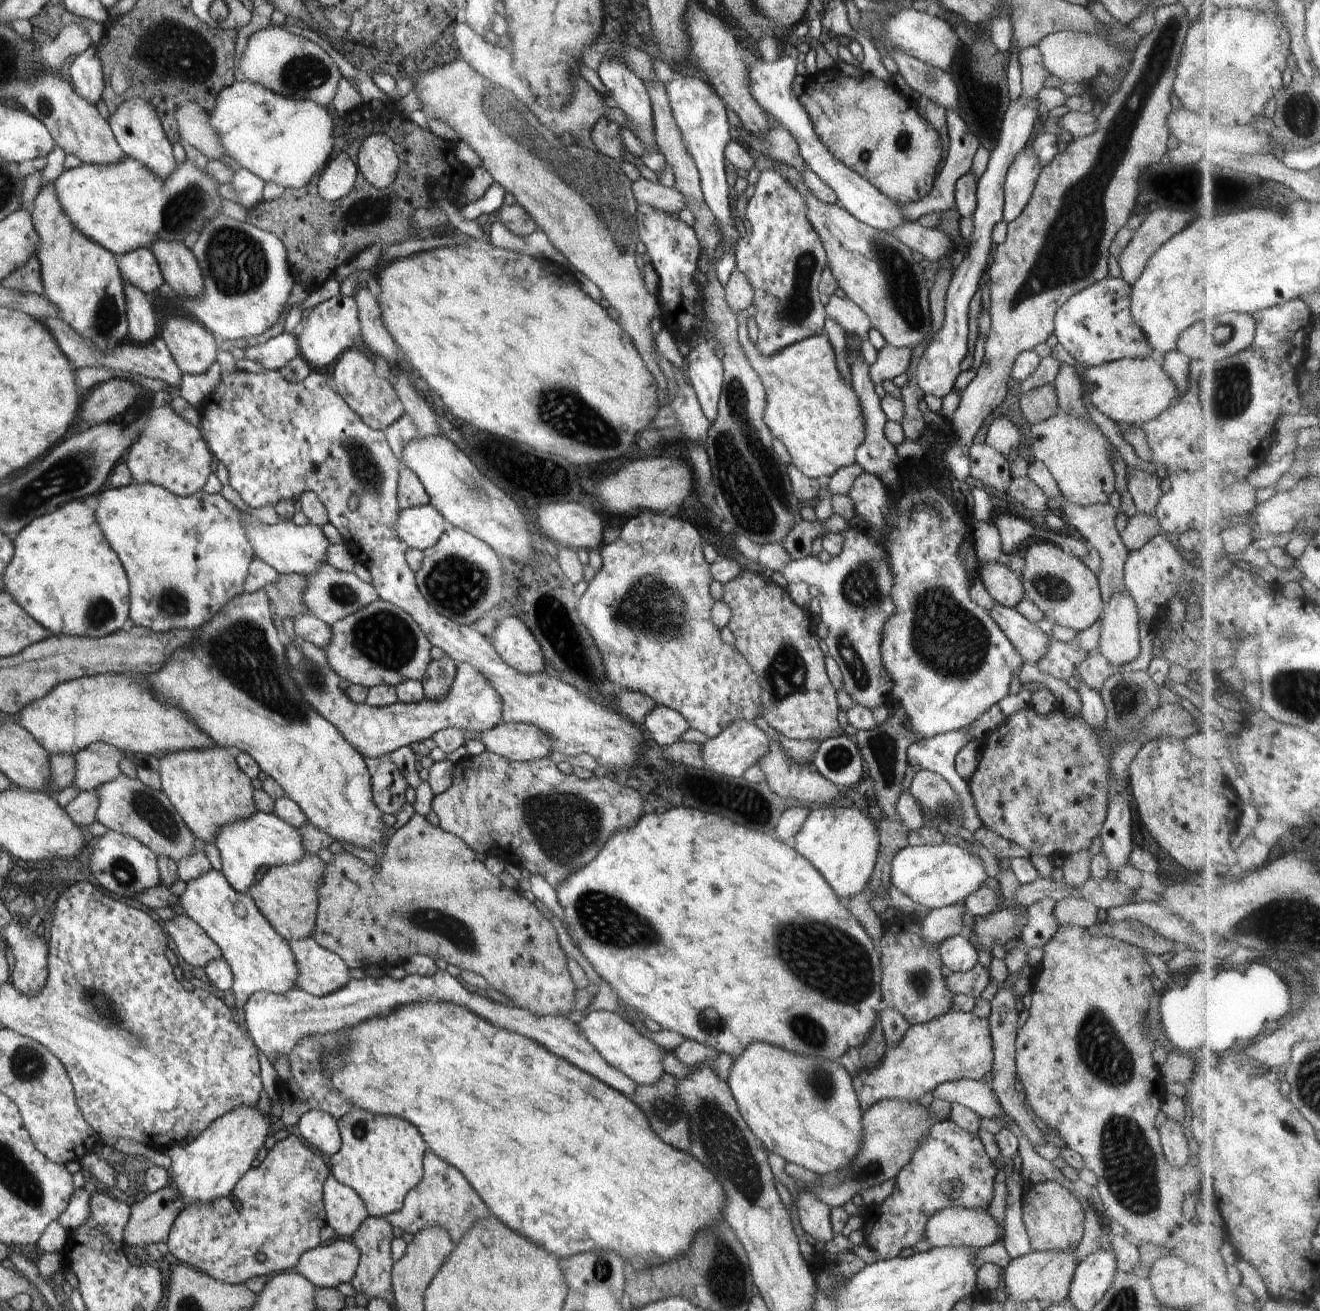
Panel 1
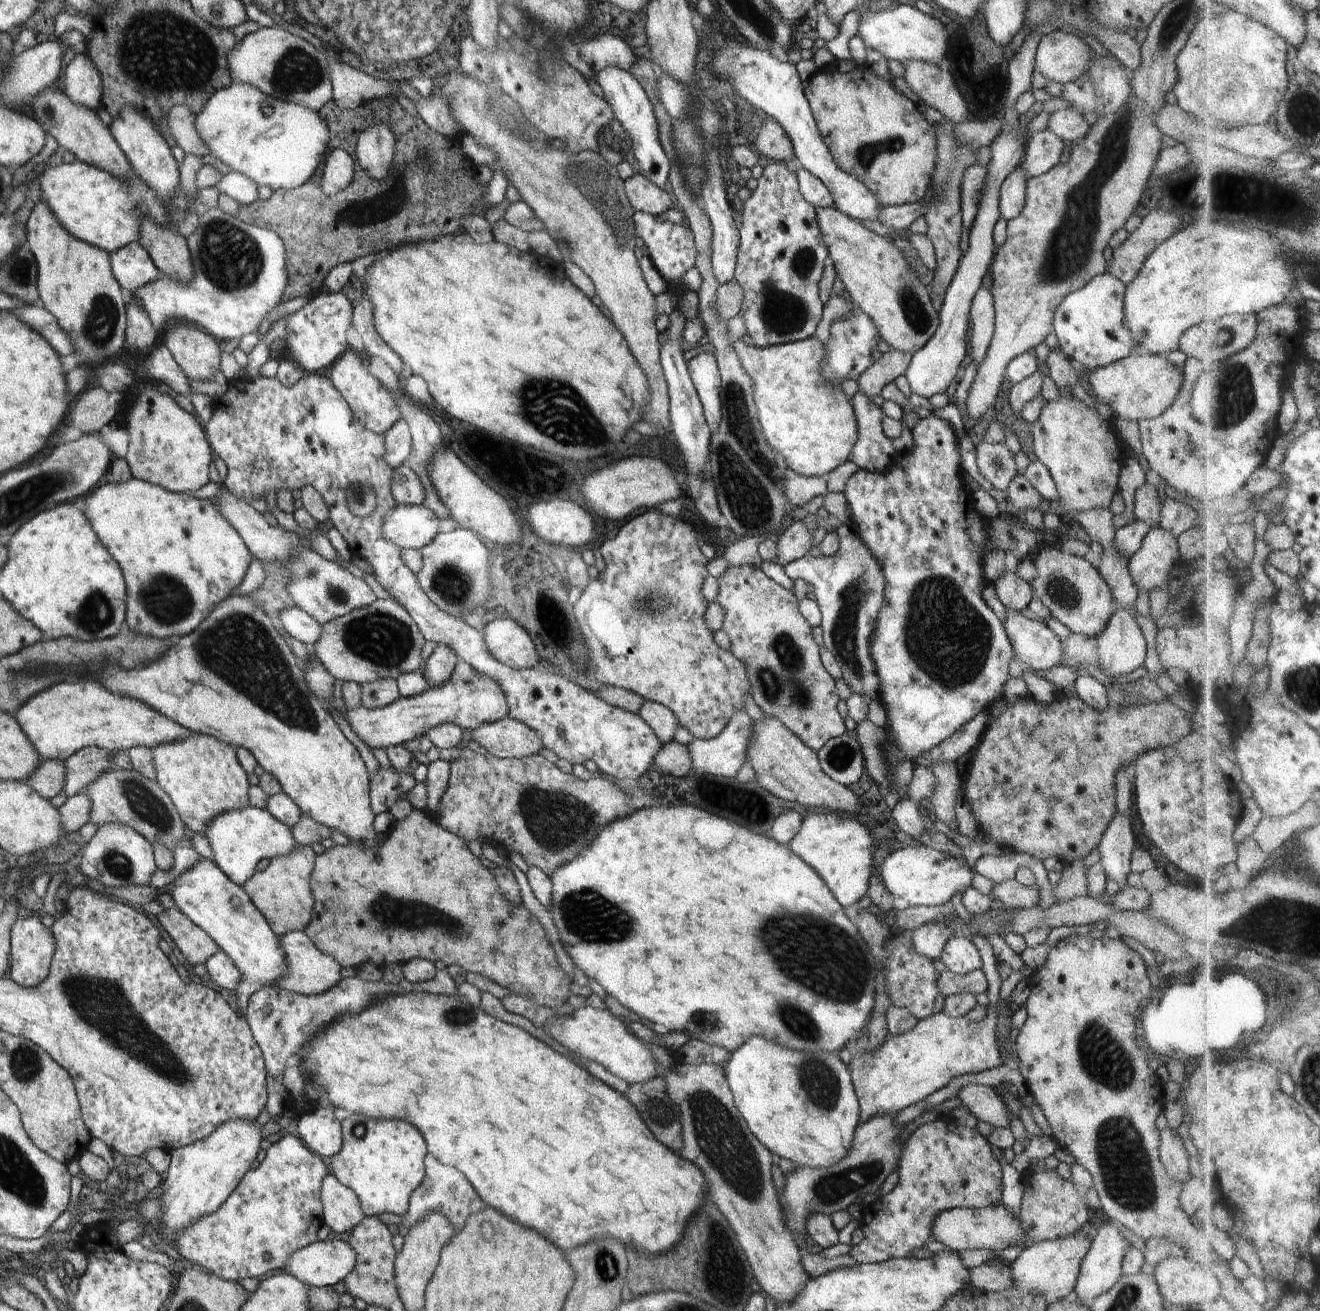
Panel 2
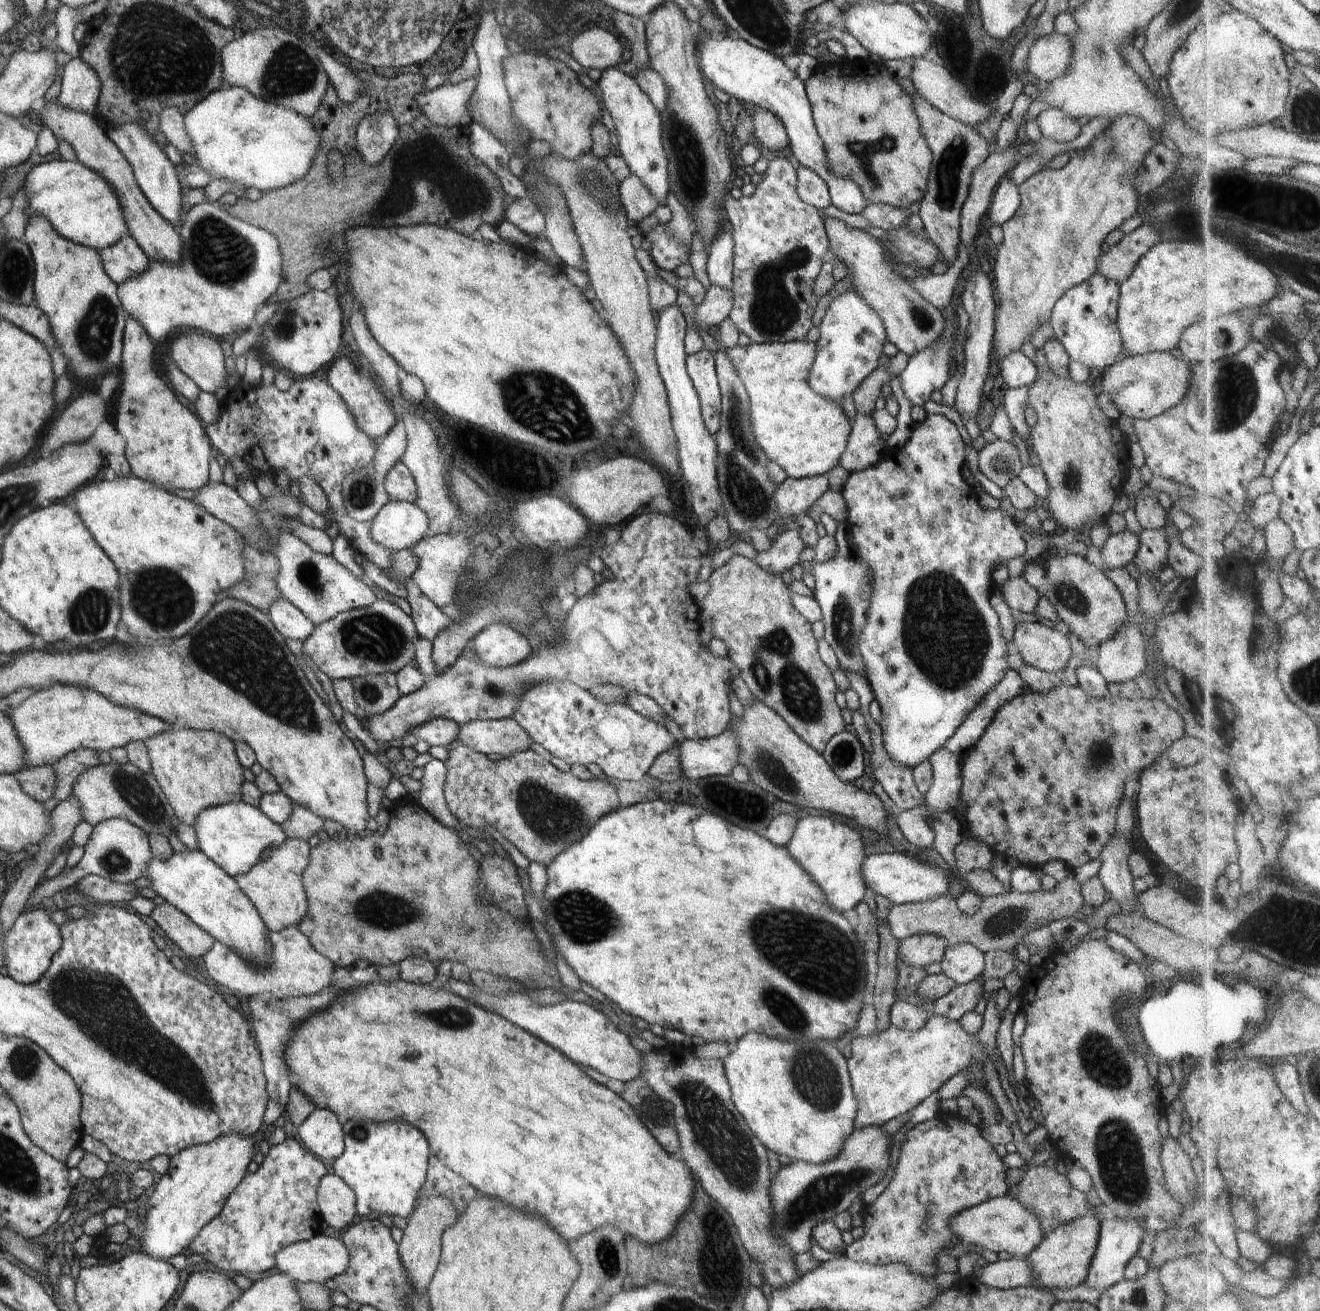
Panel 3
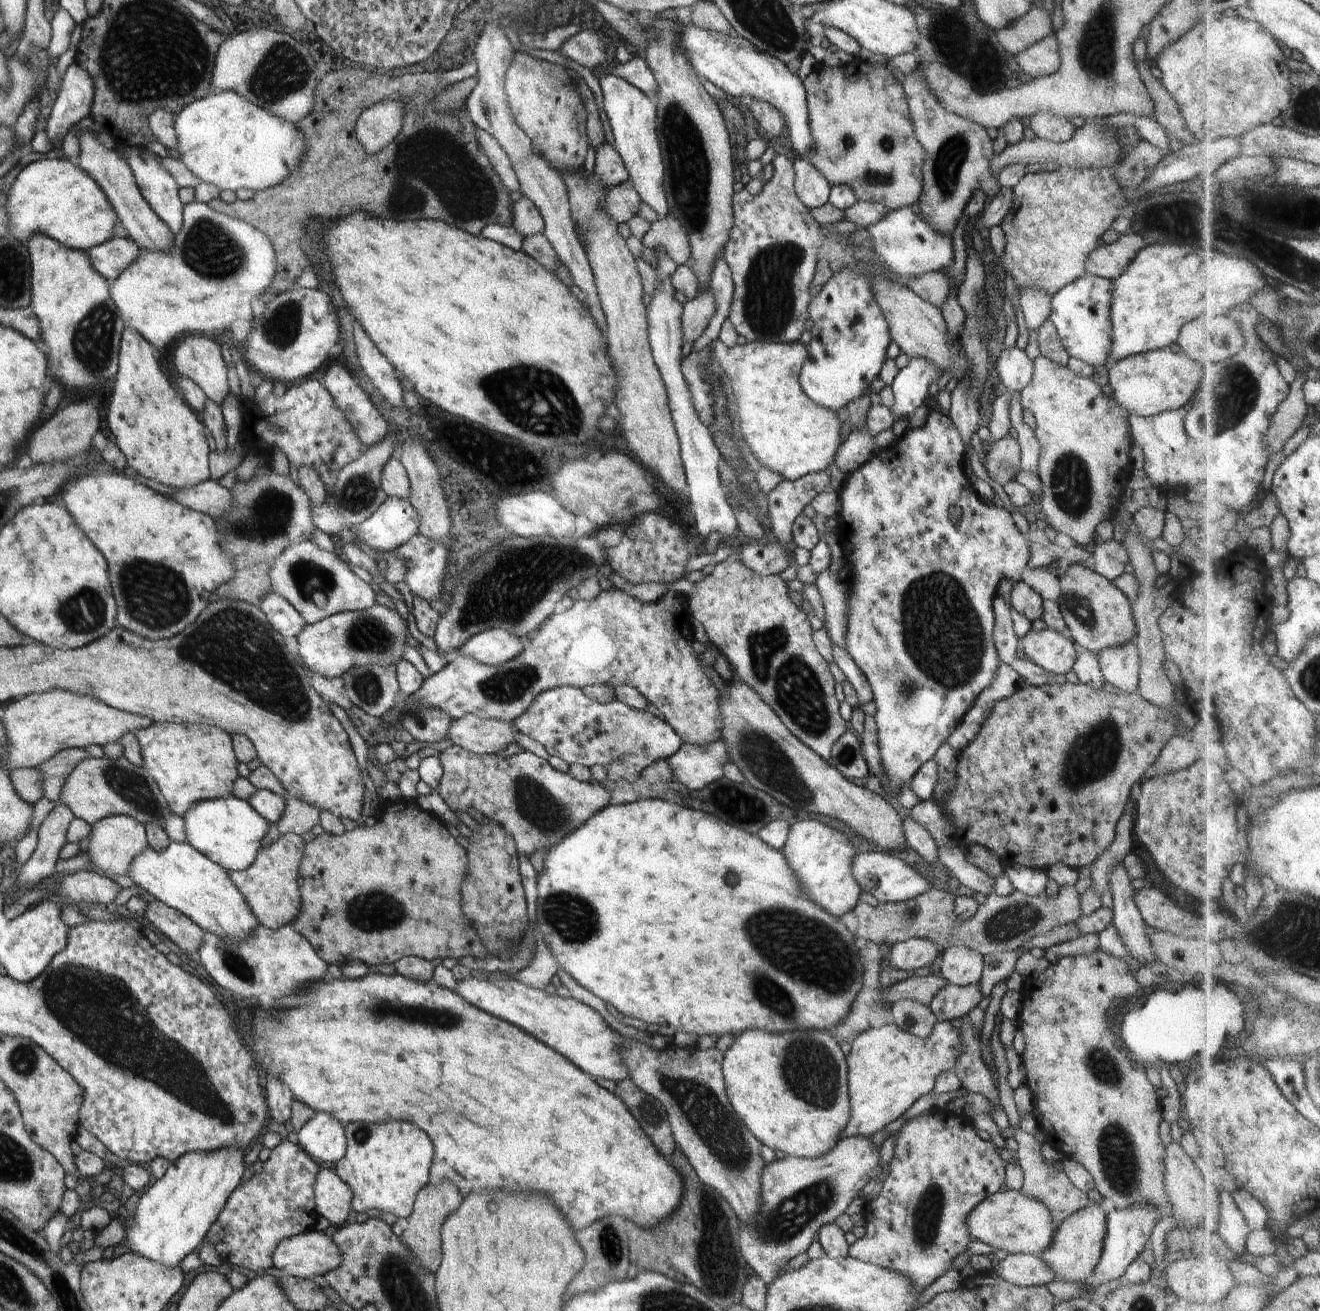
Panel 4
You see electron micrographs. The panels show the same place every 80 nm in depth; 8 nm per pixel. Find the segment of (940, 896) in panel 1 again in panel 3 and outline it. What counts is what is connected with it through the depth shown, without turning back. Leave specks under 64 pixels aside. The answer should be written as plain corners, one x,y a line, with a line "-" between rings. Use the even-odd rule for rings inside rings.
883,853
869,855
863,862
863,875
867,888
891,900
894,905
923,903
943,897
948,893
949,877
936,863
918,860
907,853

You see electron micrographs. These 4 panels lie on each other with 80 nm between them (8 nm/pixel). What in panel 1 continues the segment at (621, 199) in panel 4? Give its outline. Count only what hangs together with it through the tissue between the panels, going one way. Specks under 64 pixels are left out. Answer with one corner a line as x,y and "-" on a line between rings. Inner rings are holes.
642,177
633,182
631,187
638,204
647,204
671,215
687,208
687,200
684,193
674,185
671,187
660,186

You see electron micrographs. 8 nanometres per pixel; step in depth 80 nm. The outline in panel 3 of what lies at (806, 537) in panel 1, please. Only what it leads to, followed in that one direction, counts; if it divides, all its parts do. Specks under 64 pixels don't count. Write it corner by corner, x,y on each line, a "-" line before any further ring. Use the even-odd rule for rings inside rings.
786,527
776,536
776,540
765,553
758,553
756,563
765,571
782,575
794,564
799,564
801,550
806,547
796,529

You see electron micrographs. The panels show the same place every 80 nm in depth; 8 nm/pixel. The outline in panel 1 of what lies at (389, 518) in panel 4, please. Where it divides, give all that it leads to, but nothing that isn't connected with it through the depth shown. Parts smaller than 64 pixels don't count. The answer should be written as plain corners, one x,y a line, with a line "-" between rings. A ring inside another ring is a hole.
430,504
401,510
395,529
408,547
423,551
440,540
444,522
446,519

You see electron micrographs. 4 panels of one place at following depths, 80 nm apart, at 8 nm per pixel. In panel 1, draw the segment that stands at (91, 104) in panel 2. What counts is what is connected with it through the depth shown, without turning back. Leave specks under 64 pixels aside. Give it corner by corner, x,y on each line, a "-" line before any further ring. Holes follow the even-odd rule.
92,45
75,58
67,79
73,89
86,101
95,105
101,99
105,80
97,47

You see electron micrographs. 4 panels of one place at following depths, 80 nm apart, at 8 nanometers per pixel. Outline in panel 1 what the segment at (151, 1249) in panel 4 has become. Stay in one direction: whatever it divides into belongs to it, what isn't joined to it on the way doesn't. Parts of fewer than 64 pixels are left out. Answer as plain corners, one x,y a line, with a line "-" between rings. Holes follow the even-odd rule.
240,1105
212,1121
210,1126
200,1133
200,1136
197,1136
186,1146
167,1148
168,1152
166,1154
172,1160
172,1166
168,1168
170,1185
174,1185
178,1189
184,1201
183,1206
215,1202
217,1198
232,1194
233,1186
248,1172
252,1162
256,1160
258,1151
264,1147
264,1141
268,1136
270,1125
268,1115
262,1114
257,1106

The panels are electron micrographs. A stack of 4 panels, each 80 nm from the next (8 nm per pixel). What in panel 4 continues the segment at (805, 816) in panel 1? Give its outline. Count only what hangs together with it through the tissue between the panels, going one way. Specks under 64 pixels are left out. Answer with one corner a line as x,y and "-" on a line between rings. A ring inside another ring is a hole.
809,818
797,820
794,824
790,824
787,820
776,820
764,826
757,837
773,849
782,851
797,881
801,884
801,889
812,902
818,903
836,918
855,909
862,892
852,874
856,851
842,831
833,829
820,820

